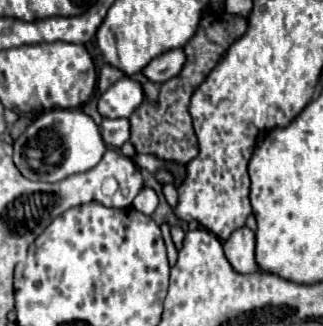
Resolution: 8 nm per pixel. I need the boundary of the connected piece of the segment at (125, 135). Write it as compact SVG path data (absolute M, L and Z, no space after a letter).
M103 118L101 122L101 136L109 146L119 148L129 140L129 120L127 118Z

